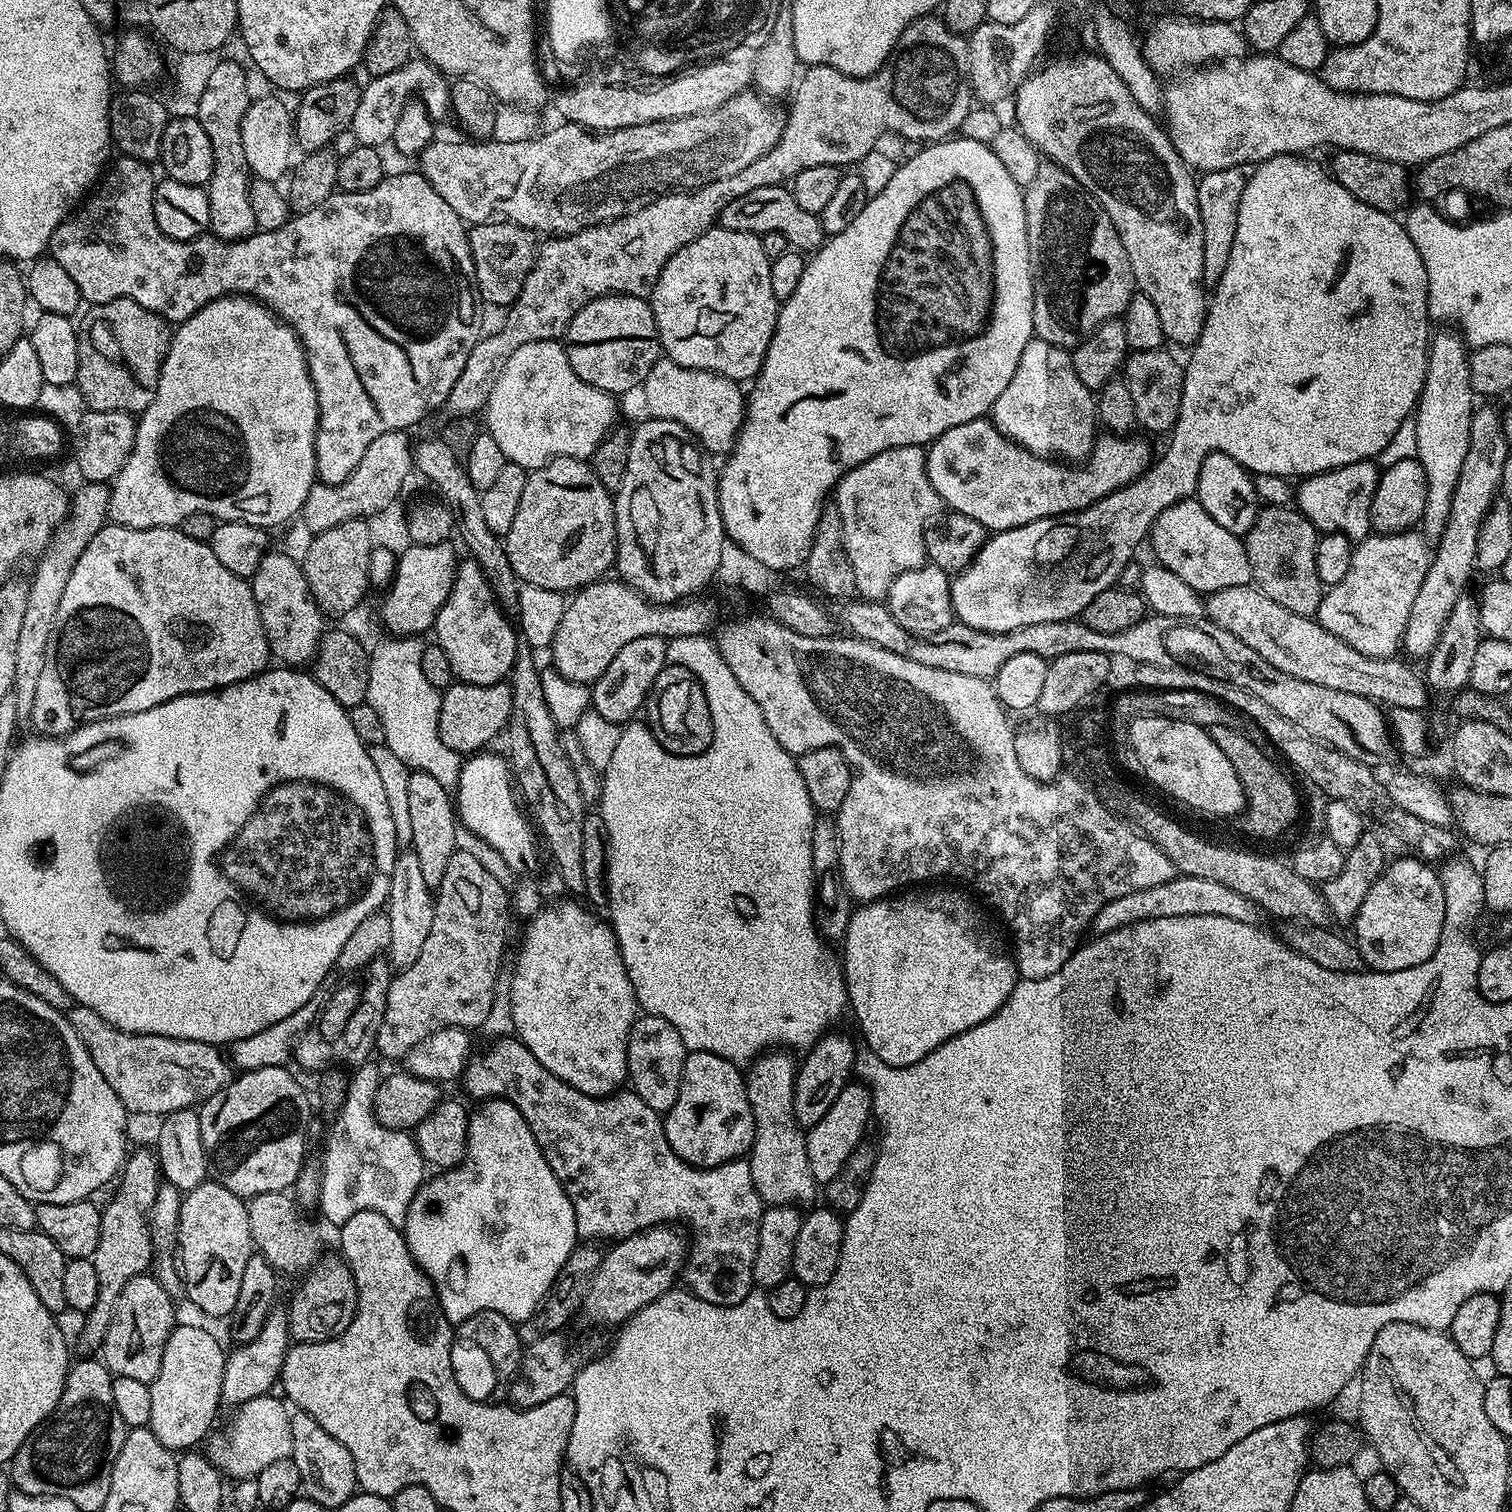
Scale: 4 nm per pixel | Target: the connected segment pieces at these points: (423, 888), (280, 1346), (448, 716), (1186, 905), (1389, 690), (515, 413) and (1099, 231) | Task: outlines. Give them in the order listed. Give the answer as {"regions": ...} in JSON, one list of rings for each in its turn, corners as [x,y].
{"regions":[[[[401,851],[394,862],[386,905],[390,918],[390,946],[386,956],[393,969],[409,968],[418,959],[418,954],[422,954],[422,945],[430,934],[430,925],[434,923],[435,905],[434,890],[426,886],[426,878],[422,878],[422,869],[418,866],[415,852]]],[[[284,1306],[273,1307],[266,1322],[262,1322],[262,1330],[258,1330],[258,1338],[245,1344],[236,1344],[233,1352],[231,1349],[225,1355],[221,1401],[225,1405],[239,1406],[250,1402],[250,1398],[269,1395],[273,1391],[272,1387],[277,1387],[289,1347],[288,1309]]],[[[454,682],[443,689],[438,714],[438,734],[450,750],[461,754],[475,754],[487,749],[496,735],[503,733],[512,713],[511,683],[501,682],[490,686],[474,686]]],[[[1177,874],[1170,882],[1162,882],[1162,886],[1150,886],[1150,890],[1134,890],[1134,894],[1122,894],[1122,898],[1114,898],[1114,902],[1106,902],[1102,910],[1092,920],[1091,931],[1096,934],[1110,934],[1114,930],[1122,930],[1122,926],[1130,926],[1139,920],[1154,918],[1182,918],[1190,914],[1214,914],[1218,918],[1234,918],[1238,922],[1259,925],[1266,913],[1246,894],[1238,894],[1238,890],[1230,890],[1230,886],[1222,886],[1222,882],[1214,882],[1210,878],[1194,878]]],[[[1252,584],[1230,586],[1226,590],[1211,593],[1206,600],[1206,616],[1222,630],[1230,630],[1234,638],[1246,642],[1250,650],[1258,653],[1258,658],[1270,662],[1274,670],[1282,670],[1282,674],[1290,674],[1290,678],[1298,678],[1302,682],[1314,682],[1314,686],[1330,686],[1330,690],[1342,690],[1346,694],[1358,694],[1362,698],[1370,698],[1378,705],[1393,708],[1427,709],[1430,689],[1425,677],[1420,676],[1408,664],[1403,664],[1396,656],[1374,658],[1366,654],[1358,654],[1346,642],[1342,642],[1330,630],[1321,626],[1315,618],[1299,616],[1294,610],[1286,610],[1286,606],[1278,606],[1274,598],[1266,598],[1266,594]]],[[[560,340],[526,342],[506,358],[506,366],[490,390],[486,432],[498,442],[507,463],[529,470],[557,456],[588,460],[617,423],[616,400],[613,393],[598,390],[574,374]]],[[[1041,162],[1034,182],[1030,182],[1023,193],[1034,282],[1034,336],[1071,350],[1098,326],[1123,317],[1126,306],[1130,306],[1130,298],[1138,291],[1130,270],[1130,258],[1126,246],[1122,246],[1122,238],[1118,238],[1118,230],[1114,230],[1114,222],[1110,222],[1110,214],[1106,214],[1104,207],[1062,166]]]]}

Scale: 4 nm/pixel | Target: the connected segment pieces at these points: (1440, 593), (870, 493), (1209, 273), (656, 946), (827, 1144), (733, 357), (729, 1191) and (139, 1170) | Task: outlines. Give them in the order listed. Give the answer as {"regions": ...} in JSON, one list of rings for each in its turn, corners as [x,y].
{"regions":[[[[1484,402],[1484,404],[1475,409],[1472,414],[1472,421],[1470,422],[1470,446],[1466,449],[1466,459],[1462,464],[1462,475],[1458,478],[1458,486],[1455,487],[1454,492],[1454,502],[1450,504],[1450,518],[1446,524],[1446,530],[1440,537],[1438,544],[1440,546],[1435,548],[1434,555],[1431,557],[1432,565],[1429,566],[1428,572],[1423,573],[1422,579],[1420,581],[1420,589],[1418,590],[1418,598],[1414,598],[1414,606],[1410,606],[1410,618],[1408,619],[1408,628],[1404,631],[1404,643],[1402,645],[1403,651],[1409,652],[1412,656],[1420,656],[1420,658],[1426,658],[1434,650],[1434,646],[1438,642],[1440,635],[1442,634],[1442,628],[1446,626],[1446,618],[1450,618],[1450,610],[1454,610],[1454,602],[1458,602],[1460,596],[1465,595],[1466,589],[1464,588],[1468,584],[1468,579],[1471,578],[1472,572],[1476,568],[1476,551],[1478,550],[1478,534],[1480,533],[1480,527],[1482,522],[1487,518],[1488,512],[1492,508],[1493,504],[1497,503],[1498,493],[1500,490],[1500,483],[1502,482],[1502,469],[1506,466],[1506,458],[1510,455],[1510,442],[1504,437],[1504,417],[1502,415],[1501,409],[1491,408],[1491,403]]],[[[898,446],[882,454],[874,454],[874,458],[846,473],[836,483],[834,507],[842,518],[844,549],[850,558],[850,566],[854,566],[857,593],[866,600],[883,601],[898,574],[906,574],[906,570],[921,568],[925,564],[924,529],[935,521],[932,519],[936,515],[941,515],[942,501],[938,490],[930,486],[930,478],[926,474],[925,449],[921,446]]],[[[1239,167],[1205,172],[1196,180],[1198,214],[1202,218],[1202,278],[1205,289],[1215,288],[1226,270],[1226,262],[1230,262],[1230,250],[1234,250],[1238,234],[1238,206],[1242,202],[1245,179],[1245,169]]],[[[711,635],[703,636],[687,636],[686,638],[674,638],[668,641],[668,649],[666,650],[666,658],[670,664],[681,664],[686,666],[686,670],[703,674],[703,672],[712,672],[712,688],[710,684],[710,714],[712,715],[712,744],[702,754],[697,756],[675,756],[674,753],[668,752],[660,743],[657,742],[655,734],[647,723],[628,722],[621,727],[621,738],[618,746],[611,755],[610,764],[606,766],[602,772],[604,781],[600,784],[600,808],[598,815],[602,818],[602,822],[606,826],[606,834],[608,835],[608,906],[606,909],[607,919],[612,925],[612,933],[616,936],[616,941],[620,947],[622,954],[622,962],[626,966],[626,974],[630,978],[630,982],[634,986],[634,994],[636,995],[637,1005],[649,1016],[661,1016],[666,1018],[674,1026],[674,1030],[678,1030],[678,1034],[682,1038],[684,1047],[689,1052],[709,1052],[710,1054],[718,1054],[718,1058],[726,1058],[734,1065],[744,1066],[756,1059],[757,1056],[776,1049],[793,1050],[792,1048],[800,1048],[799,1050],[807,1050],[812,1048],[825,1032],[829,1031],[840,1020],[840,1015],[846,1012],[849,1007],[848,1003],[848,984],[844,980],[844,974],[841,965],[834,957],[828,953],[829,945],[825,943],[819,932],[816,931],[816,917],[814,915],[814,873],[812,871],[812,859],[810,858],[810,842],[812,841],[812,831],[814,830],[814,822],[818,819],[818,813],[814,805],[810,802],[810,794],[806,794],[806,782],[802,782],[802,774],[796,765],[796,756],[787,752],[782,746],[778,746],[778,738],[774,738],[774,734],[770,734],[770,726],[766,726],[766,718],[762,718],[760,708],[754,702],[754,698],[750,698],[750,694],[746,694],[746,690],[742,690],[742,686],[738,682],[738,678],[734,678],[734,670],[730,670],[730,666],[726,666],[726,662],[722,658],[722,654],[716,648],[715,639]]],[[[849,1082],[834,1098],[834,1106],[826,1110],[823,1118],[818,1118],[818,1122],[813,1128],[807,1129],[804,1141],[806,1142],[806,1159],[810,1162],[810,1174],[814,1174],[817,1185],[831,1185],[837,1178],[846,1160],[861,1141],[865,1139],[864,1131],[868,1128],[868,1120],[873,1119],[872,1114],[872,1094],[863,1082]]],[[[713,226],[698,238],[694,238],[694,242],[682,246],[682,250],[678,250],[678,254],[674,254],[674,258],[670,258],[670,262],[666,262],[666,266],[662,266],[662,274],[658,274],[658,282],[654,286],[650,297],[654,322],[660,335],[660,346],[663,355],[667,359],[678,362],[678,366],[717,372],[737,382],[745,382],[744,380],[748,380],[747,382],[755,381],[757,374],[760,372],[762,362],[766,358],[766,350],[770,346],[770,338],[776,329],[778,302],[774,298],[774,290],[770,290],[771,265],[772,261],[768,259],[766,250],[762,250],[762,242],[755,232],[739,232],[738,230],[726,230],[719,226]]],[[[515,1038],[500,1040],[497,1044],[490,1045],[481,1056],[473,1055],[468,1061],[468,1067],[464,1069],[462,1075],[463,1084],[465,1090],[472,1096],[480,1096],[479,1098],[503,1098],[509,1100],[514,1106],[518,1106],[518,1110],[522,1114],[522,1118],[526,1118],[526,1122],[530,1126],[530,1130],[534,1134],[542,1154],[546,1158],[546,1162],[550,1162],[550,1170],[554,1170],[554,1174],[558,1177],[560,1183],[563,1184],[566,1194],[574,1206],[576,1235],[581,1241],[601,1242],[600,1240],[608,1240],[607,1242],[617,1242],[626,1239],[627,1236],[634,1235],[636,1232],[644,1232],[649,1228],[657,1228],[660,1225],[689,1224],[692,1227],[690,1251],[687,1253],[687,1261],[682,1269],[682,1280],[688,1283],[685,1285],[692,1293],[711,1304],[734,1306],[738,1302],[742,1302],[742,1298],[746,1298],[746,1294],[754,1291],[752,1267],[754,1266],[754,1254],[758,1250],[758,1226],[766,1205],[760,1199],[758,1190],[754,1187],[754,1178],[750,1178],[750,1166],[747,1159],[731,1160],[725,1164],[719,1164],[716,1168],[695,1168],[692,1164],[687,1164],[685,1160],[678,1158],[678,1154],[674,1154],[670,1142],[666,1142],[664,1121],[661,1113],[650,1110],[650,1106],[646,1106],[646,1102],[642,1102],[642,1098],[638,1098],[636,1092],[617,1090],[612,1095],[603,1098],[584,1094],[582,1090],[576,1090],[574,1086],[562,1082],[562,1078],[550,1074],[550,1070],[546,1070],[546,1066],[542,1066],[542,1062],[538,1062],[538,1058],[534,1058],[534,1054],[530,1054],[528,1047]]],[[[140,1148],[129,1151],[124,1167],[118,1176],[120,1184],[120,1193],[109,1202],[103,1205],[100,1217],[102,1218],[102,1234],[98,1234],[98,1246],[91,1256],[91,1262],[94,1270],[98,1273],[98,1294],[94,1306],[83,1317],[84,1325],[80,1328],[80,1341],[74,1344],[74,1348],[80,1351],[80,1354],[96,1354],[104,1347],[104,1339],[106,1338],[106,1330],[110,1326],[110,1318],[112,1317],[112,1307],[118,1302],[118,1294],[122,1294],[122,1290],[126,1286],[126,1282],[135,1276],[143,1276],[149,1271],[148,1268],[152,1264],[152,1248],[154,1249],[154,1241],[152,1238],[152,1230],[150,1227],[149,1213],[152,1211],[152,1204],[156,1200],[156,1189],[162,1183],[162,1173],[160,1170],[160,1161],[153,1149]]]]}

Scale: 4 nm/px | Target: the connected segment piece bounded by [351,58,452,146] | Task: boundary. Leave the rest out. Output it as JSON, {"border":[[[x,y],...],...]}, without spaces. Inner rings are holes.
{"border":[[[413,58],[402,65],[394,74],[382,74],[371,77],[360,89],[358,110],[354,110],[354,122],[351,129],[359,145],[371,144],[384,146],[391,141],[398,114],[402,114],[404,105],[413,99],[415,92],[420,92],[419,103],[428,107],[433,121],[440,122],[444,115],[449,115],[452,107],[452,89],[450,80],[440,69],[432,67],[423,58]]]}

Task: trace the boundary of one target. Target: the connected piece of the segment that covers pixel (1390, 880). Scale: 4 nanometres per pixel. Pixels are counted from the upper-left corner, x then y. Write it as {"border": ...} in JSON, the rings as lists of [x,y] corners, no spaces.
{"border":[[[1408,854],[1405,860],[1391,861],[1370,886],[1354,921],[1354,943],[1373,972],[1410,970],[1410,966],[1422,966],[1438,950],[1445,918],[1446,894],[1439,871]]]}

